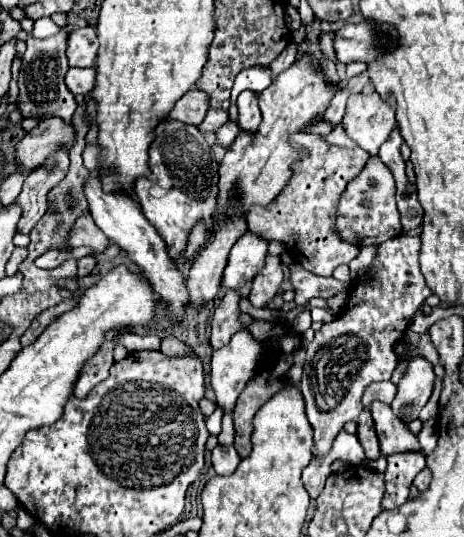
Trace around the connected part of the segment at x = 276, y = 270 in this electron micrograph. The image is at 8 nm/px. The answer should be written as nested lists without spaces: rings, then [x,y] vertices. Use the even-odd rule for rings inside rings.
[[[267,254],[265,266],[253,278],[253,286],[251,286],[251,294],[249,294],[251,304],[259,306],[259,308],[265,308],[273,300],[273,296],[277,294],[281,282],[283,282],[281,260],[279,260],[279,256]]]

